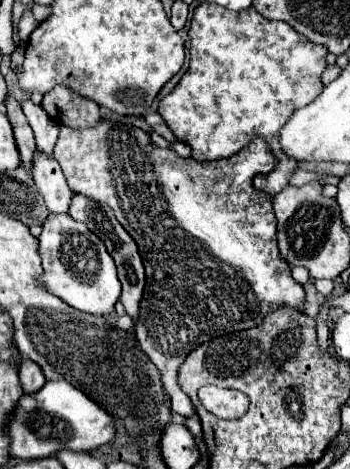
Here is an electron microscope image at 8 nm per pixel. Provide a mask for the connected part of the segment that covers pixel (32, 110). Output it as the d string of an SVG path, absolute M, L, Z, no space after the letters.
M31 101L23 103L23 113L35 133L39 151L45 153L47 157L53 157L53 147L59 137L59 125L39 105L33 105Z

